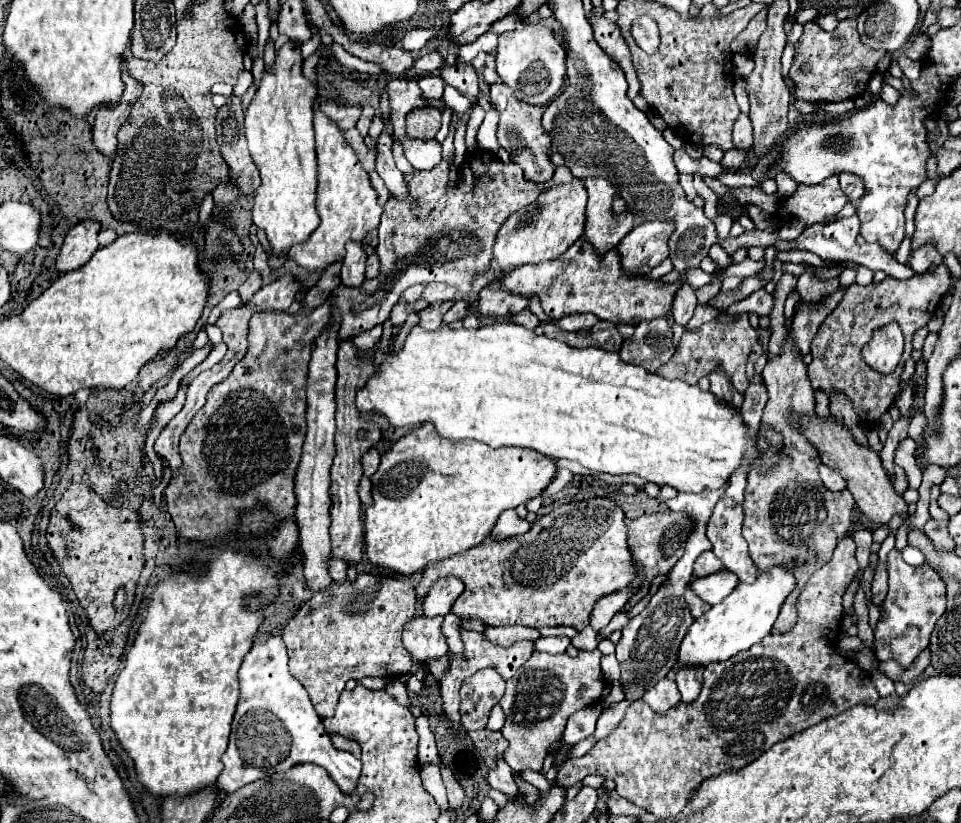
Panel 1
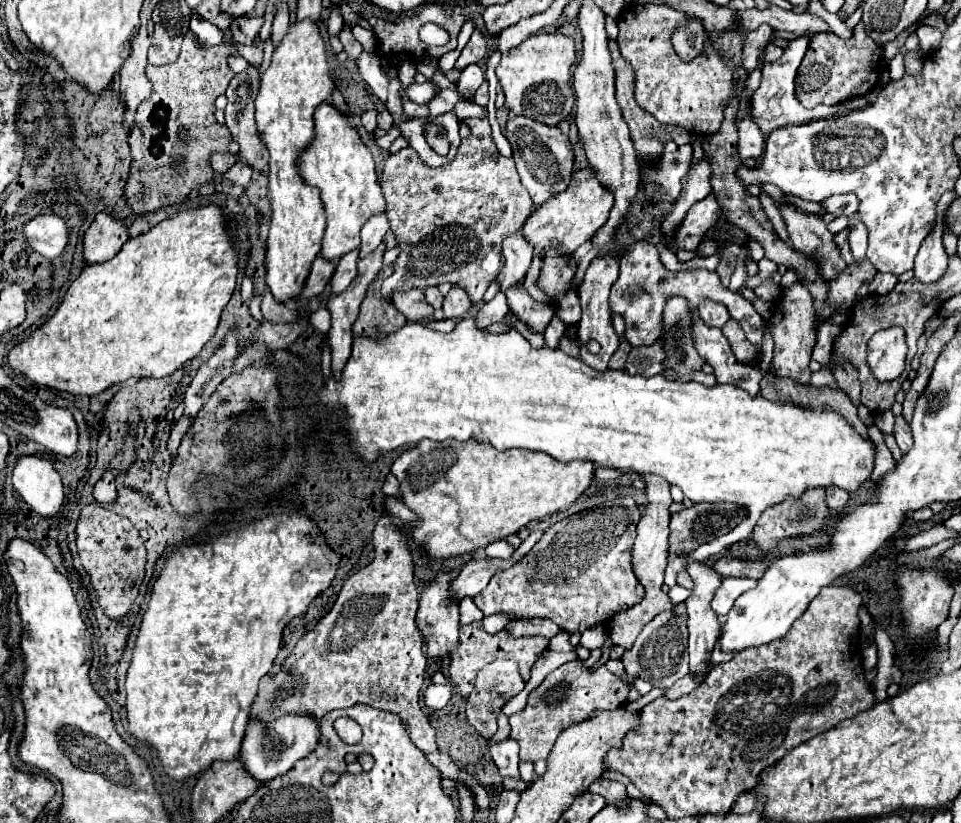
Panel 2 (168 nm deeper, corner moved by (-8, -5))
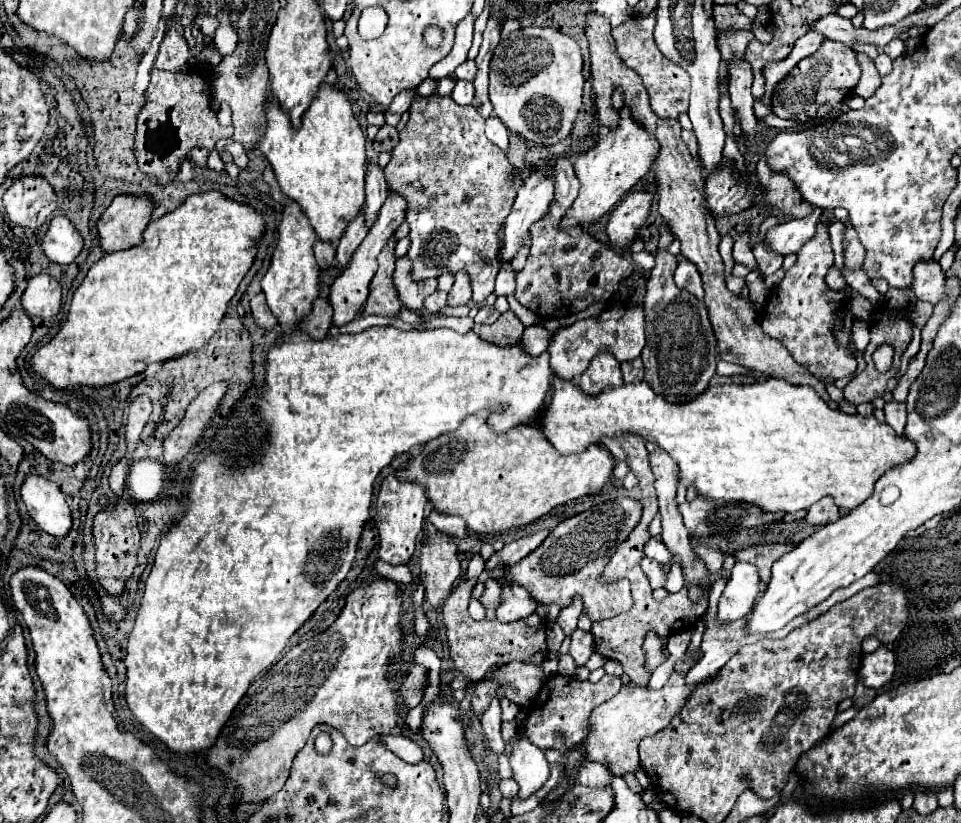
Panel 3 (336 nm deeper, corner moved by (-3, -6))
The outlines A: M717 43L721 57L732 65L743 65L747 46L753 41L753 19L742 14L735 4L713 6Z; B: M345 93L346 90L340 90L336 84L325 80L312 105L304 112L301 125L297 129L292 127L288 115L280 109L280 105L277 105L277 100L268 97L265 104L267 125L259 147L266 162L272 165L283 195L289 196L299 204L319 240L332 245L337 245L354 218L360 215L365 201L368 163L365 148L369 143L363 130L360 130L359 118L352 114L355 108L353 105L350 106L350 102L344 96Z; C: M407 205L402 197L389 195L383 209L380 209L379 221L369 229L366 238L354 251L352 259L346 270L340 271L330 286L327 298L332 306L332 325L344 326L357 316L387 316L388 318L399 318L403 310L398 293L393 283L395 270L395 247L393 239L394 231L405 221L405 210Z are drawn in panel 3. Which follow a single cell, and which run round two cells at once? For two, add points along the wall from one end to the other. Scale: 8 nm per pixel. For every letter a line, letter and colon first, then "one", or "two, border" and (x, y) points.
A: two, border (750, 30), (726, 30), (718, 34)
B: one
C: two, border (392, 237), (388, 239), (376, 257), (377, 268), (369, 281), (368, 295), (359, 314)

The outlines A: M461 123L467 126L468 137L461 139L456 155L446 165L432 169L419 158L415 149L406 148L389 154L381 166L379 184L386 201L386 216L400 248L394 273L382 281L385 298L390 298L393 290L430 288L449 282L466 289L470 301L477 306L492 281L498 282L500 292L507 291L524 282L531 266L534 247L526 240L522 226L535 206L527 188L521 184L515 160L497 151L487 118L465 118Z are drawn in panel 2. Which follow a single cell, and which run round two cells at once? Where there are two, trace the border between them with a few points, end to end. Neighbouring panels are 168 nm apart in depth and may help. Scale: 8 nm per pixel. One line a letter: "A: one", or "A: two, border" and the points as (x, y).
A: two, border (521, 229), (518, 228), (501, 242), (503, 263), (496, 275), (496, 280)

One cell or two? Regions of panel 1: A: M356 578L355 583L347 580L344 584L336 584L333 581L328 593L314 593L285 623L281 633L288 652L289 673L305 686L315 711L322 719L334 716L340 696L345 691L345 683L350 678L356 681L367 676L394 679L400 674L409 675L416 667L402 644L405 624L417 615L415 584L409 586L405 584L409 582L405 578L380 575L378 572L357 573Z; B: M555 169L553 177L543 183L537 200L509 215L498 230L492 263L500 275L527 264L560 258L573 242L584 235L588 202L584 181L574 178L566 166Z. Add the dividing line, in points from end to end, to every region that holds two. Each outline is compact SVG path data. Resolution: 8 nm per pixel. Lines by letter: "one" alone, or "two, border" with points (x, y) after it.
A: one
B: two, border (574, 179), (569, 183), (553, 185), (545, 191), (542, 190)

